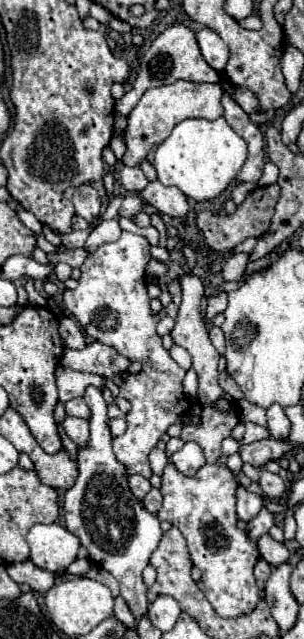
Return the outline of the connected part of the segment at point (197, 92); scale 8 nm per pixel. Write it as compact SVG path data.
M177 80L169 86L149 88L127 116L127 132L125 132L127 152L123 156L123 164L139 166L147 158L149 150L157 148L171 134L171 128L185 118L205 118L205 120L219 118L223 114L221 94L223 94L221 84L195 84L185 80Z

